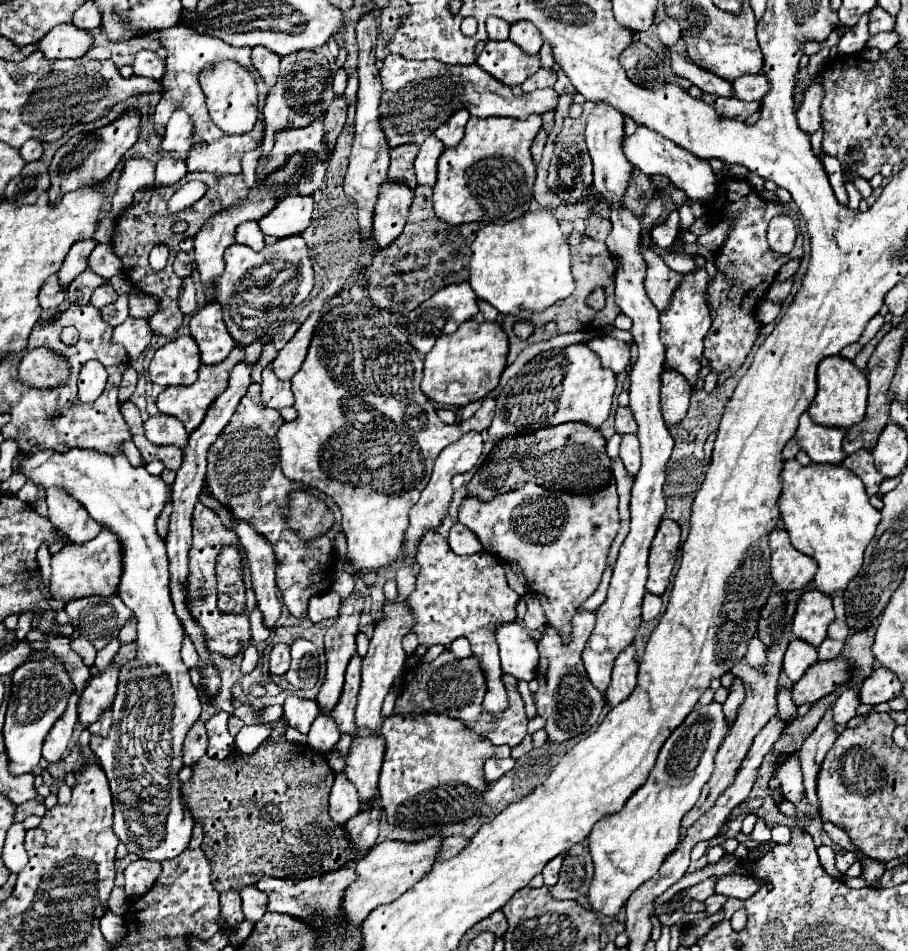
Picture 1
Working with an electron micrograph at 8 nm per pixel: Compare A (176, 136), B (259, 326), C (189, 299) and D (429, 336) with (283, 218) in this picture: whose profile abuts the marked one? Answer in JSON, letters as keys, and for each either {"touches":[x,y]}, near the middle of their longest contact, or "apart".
{"A":"apart","B":{"touches":[290,235]},"C":"apart","D":"apart"}

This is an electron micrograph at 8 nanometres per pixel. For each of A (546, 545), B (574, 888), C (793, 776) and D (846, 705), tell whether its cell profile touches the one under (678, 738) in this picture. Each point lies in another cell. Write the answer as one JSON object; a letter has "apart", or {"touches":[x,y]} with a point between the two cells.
{"A":"apart","B":{"touches":[593,867]},"C":"apart","D":"apart"}

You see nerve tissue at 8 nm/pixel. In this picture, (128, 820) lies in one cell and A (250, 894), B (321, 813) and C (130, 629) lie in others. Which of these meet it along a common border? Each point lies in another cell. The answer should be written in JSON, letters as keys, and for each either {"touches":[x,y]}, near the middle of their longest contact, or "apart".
{"A":"apart","B":{"touches":[185,805]},"C":{"touches":[136,628]}}

